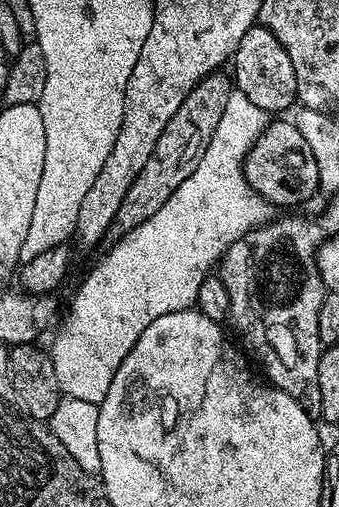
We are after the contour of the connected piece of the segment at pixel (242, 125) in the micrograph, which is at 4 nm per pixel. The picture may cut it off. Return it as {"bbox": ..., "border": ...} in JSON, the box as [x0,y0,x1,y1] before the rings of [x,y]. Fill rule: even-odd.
{"bbox":[51,89,274,405],"border":[[[233,89],[206,153],[200,158],[191,177],[183,181],[179,189],[147,221],[112,244],[109,252],[78,285],[77,296],[65,320],[64,315],[60,320],[61,328],[51,346],[55,377],[59,377],[59,385],[66,396],[100,405],[107,397],[107,389],[111,389],[111,381],[119,365],[123,365],[123,357],[127,357],[135,341],[139,341],[139,333],[143,333],[143,329],[147,329],[155,317],[163,317],[163,313],[190,310],[196,304],[199,285],[203,285],[207,276],[220,264],[226,249],[239,241],[239,237],[274,218],[273,204],[251,189],[244,164],[251,145],[265,132],[270,122],[270,112],[259,109],[259,105],[243,97],[241,91]]]}

